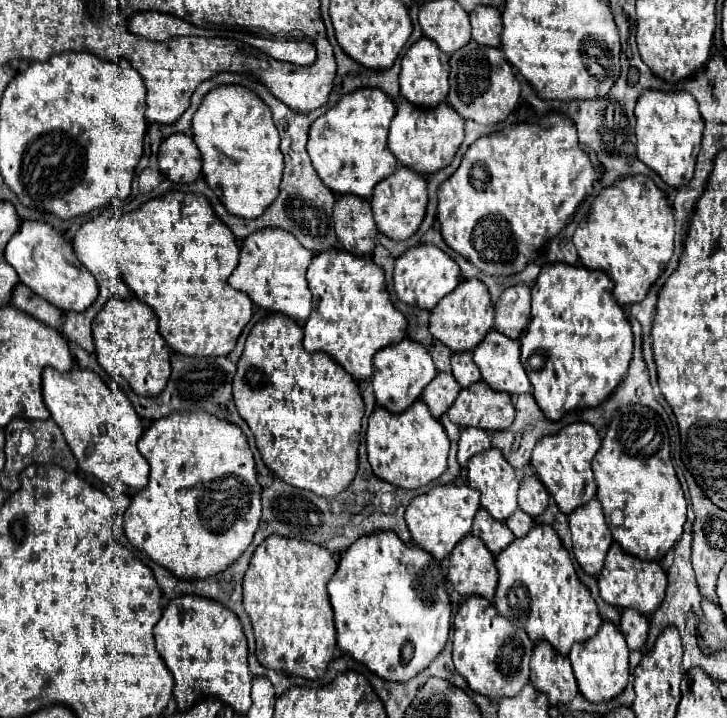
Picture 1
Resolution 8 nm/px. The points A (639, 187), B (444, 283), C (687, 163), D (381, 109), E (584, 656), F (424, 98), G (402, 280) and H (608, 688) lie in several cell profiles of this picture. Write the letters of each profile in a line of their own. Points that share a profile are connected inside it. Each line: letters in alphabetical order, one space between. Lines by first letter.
A
B G
C
D
E H
F

